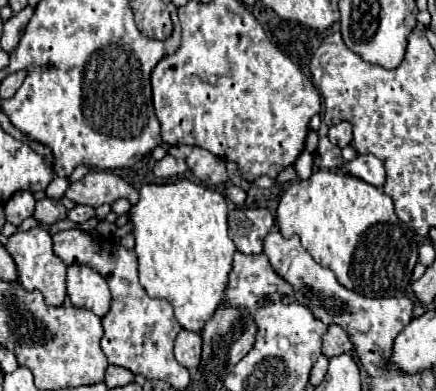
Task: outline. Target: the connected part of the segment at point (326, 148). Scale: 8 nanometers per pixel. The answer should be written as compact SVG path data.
M327 137L319 139L319 147L315 151L315 167L317 169L339 169L343 165L341 149L333 145Z

